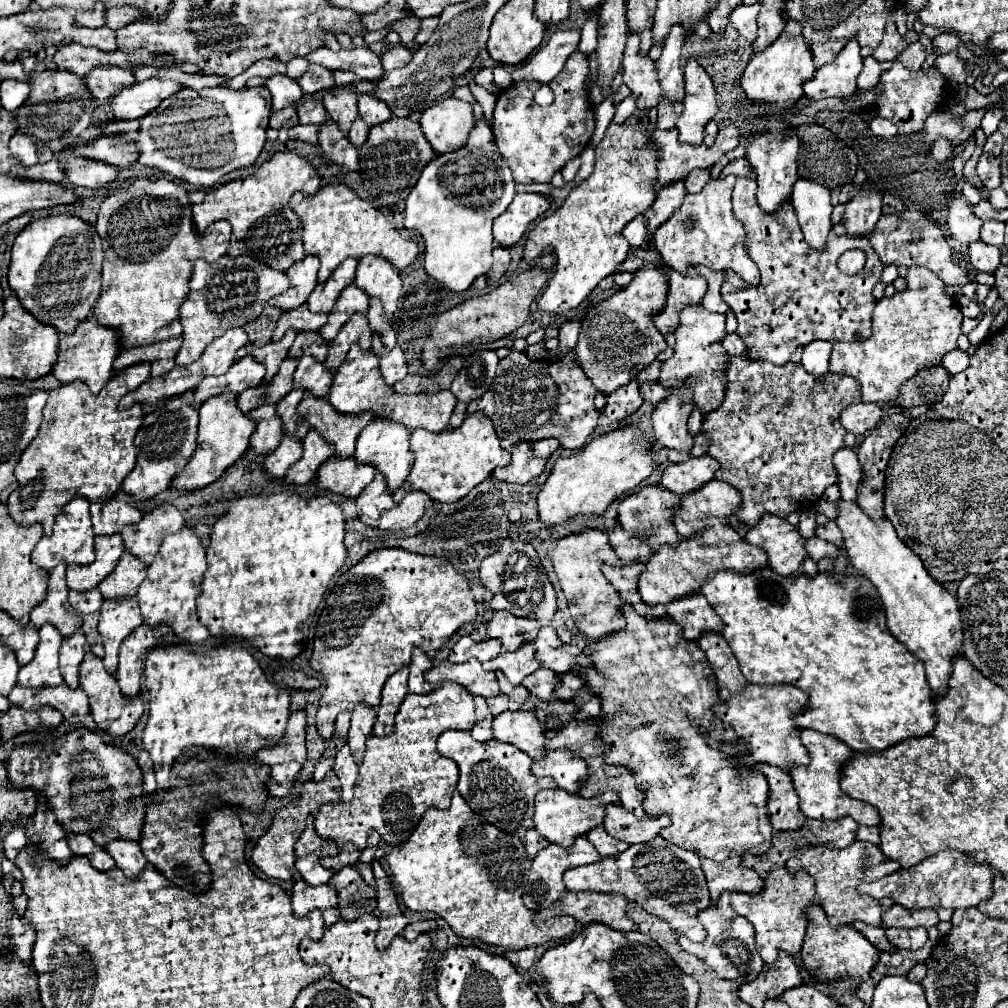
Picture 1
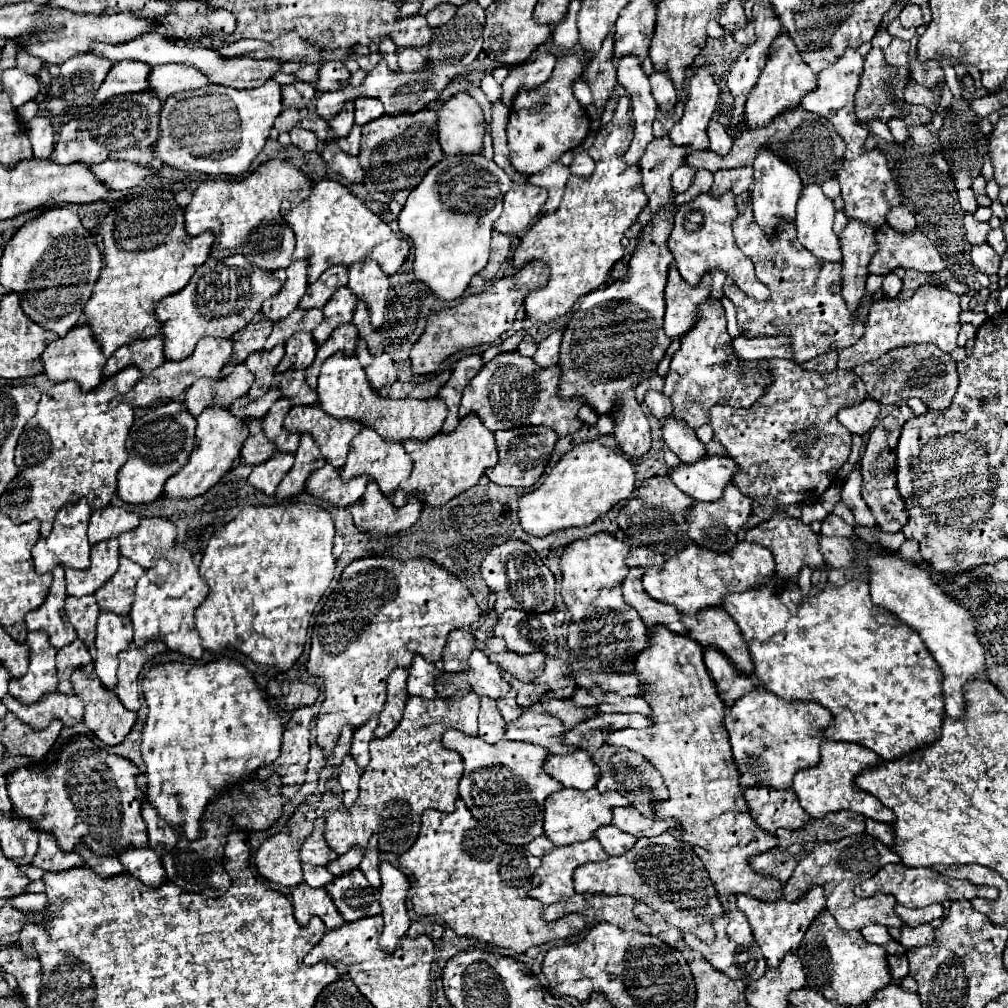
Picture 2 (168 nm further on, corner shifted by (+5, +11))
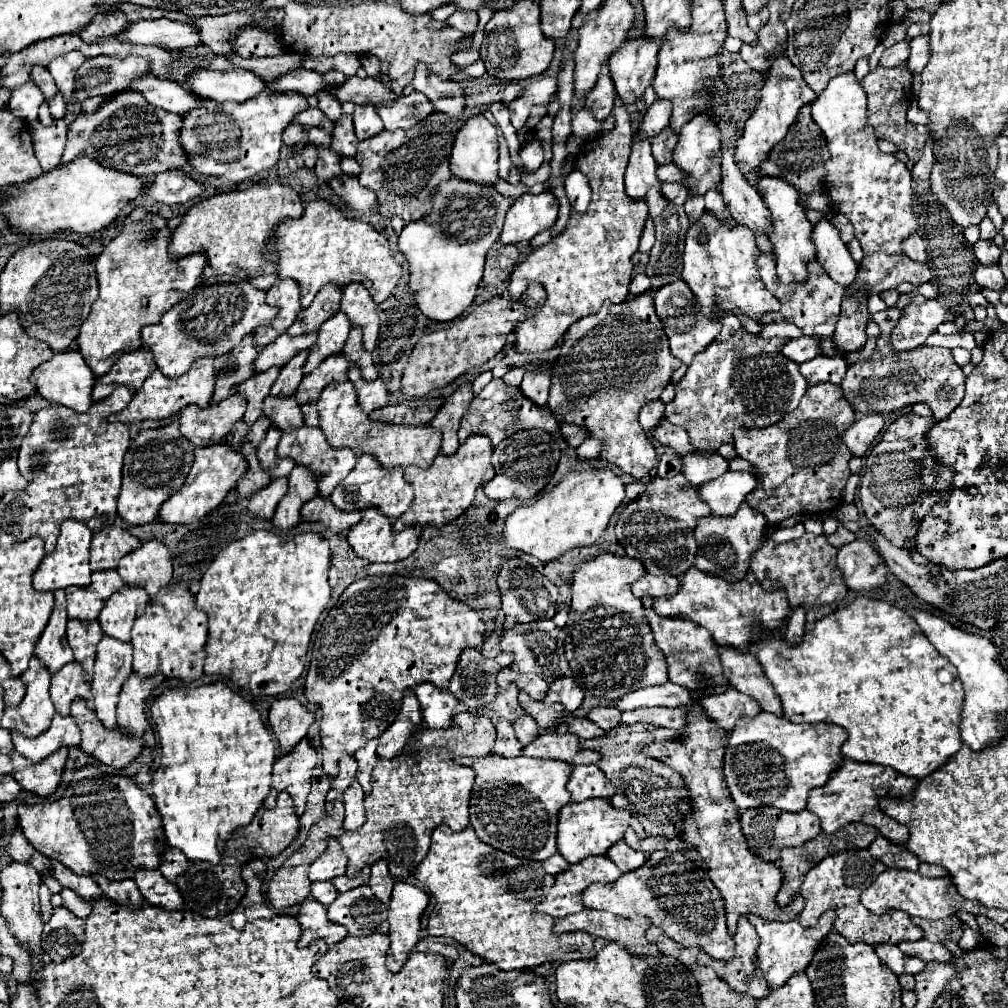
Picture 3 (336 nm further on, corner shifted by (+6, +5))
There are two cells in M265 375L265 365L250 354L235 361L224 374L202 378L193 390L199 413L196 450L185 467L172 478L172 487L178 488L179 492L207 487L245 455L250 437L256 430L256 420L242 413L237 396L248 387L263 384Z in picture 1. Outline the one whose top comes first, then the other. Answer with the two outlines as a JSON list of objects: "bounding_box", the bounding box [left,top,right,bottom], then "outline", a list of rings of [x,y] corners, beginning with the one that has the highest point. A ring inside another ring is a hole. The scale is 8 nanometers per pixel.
[{"bounding_box":[193,354,265,407],"outline":[[[251,354],[246,355],[235,361],[224,374],[203,377],[193,390],[195,404],[198,407],[216,394],[232,392],[239,396],[244,389],[263,384],[265,375],[265,365],[256,361]]]},{"bounding_box":[171,393,256,492],"outline":[[[222,393],[201,403],[197,411],[199,424],[197,446],[185,467],[172,478],[171,486],[179,492],[201,489],[220,478],[226,470],[245,455],[249,448],[250,437],[256,430],[256,420],[242,413],[236,394]]]}]

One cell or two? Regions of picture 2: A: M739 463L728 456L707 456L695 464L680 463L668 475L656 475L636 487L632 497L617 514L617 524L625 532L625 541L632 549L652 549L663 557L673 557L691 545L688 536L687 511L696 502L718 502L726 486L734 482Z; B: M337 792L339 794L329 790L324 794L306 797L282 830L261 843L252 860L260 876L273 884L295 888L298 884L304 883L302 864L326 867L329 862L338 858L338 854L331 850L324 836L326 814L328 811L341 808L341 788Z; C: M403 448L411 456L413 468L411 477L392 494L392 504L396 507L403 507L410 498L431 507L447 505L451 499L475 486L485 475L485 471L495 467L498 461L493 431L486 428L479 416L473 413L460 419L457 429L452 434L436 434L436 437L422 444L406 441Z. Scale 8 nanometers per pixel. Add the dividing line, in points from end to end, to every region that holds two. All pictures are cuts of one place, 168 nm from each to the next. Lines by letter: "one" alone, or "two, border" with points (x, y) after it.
A: two, border (669, 475), (670, 479), (684, 493), (687, 493), (696, 501)
B: two, border (325, 817), (321, 816), (313, 824), (311, 833), (302, 844), (299, 850), (302, 863)
C: one

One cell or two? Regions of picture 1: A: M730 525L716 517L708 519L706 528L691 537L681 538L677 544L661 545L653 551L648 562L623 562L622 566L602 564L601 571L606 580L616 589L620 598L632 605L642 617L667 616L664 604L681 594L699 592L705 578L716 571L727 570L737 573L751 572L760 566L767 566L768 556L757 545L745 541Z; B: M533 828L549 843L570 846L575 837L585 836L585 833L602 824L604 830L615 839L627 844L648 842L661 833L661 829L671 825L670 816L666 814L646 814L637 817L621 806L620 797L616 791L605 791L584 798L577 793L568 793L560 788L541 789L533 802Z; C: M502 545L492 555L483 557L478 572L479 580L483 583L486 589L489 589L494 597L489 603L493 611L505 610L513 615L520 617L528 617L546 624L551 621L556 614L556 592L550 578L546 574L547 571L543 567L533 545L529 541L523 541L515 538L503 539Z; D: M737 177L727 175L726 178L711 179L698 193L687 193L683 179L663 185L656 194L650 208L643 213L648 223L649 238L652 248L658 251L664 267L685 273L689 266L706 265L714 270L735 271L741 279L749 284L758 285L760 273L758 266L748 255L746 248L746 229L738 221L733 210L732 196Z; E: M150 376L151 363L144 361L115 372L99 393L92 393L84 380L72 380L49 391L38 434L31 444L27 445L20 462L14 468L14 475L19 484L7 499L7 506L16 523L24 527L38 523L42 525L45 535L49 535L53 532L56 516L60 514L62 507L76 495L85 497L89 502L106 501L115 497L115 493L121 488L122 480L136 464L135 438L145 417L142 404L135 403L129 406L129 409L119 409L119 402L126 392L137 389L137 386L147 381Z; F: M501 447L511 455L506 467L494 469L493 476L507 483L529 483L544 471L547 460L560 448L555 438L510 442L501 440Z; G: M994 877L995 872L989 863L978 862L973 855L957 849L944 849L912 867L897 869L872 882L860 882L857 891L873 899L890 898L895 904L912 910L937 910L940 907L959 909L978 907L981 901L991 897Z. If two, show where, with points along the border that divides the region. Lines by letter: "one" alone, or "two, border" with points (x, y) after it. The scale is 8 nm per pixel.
A: two, border (645, 562), (641, 573), (636, 578), (636, 591), (640, 598), (648, 604), (663, 604)
B: two, border (620, 805), (608, 803), (604, 807), (602, 823)
C: one
D: two, border (687, 193), (675, 209), (655, 229), (650, 238)
E: one
F: one
G: one

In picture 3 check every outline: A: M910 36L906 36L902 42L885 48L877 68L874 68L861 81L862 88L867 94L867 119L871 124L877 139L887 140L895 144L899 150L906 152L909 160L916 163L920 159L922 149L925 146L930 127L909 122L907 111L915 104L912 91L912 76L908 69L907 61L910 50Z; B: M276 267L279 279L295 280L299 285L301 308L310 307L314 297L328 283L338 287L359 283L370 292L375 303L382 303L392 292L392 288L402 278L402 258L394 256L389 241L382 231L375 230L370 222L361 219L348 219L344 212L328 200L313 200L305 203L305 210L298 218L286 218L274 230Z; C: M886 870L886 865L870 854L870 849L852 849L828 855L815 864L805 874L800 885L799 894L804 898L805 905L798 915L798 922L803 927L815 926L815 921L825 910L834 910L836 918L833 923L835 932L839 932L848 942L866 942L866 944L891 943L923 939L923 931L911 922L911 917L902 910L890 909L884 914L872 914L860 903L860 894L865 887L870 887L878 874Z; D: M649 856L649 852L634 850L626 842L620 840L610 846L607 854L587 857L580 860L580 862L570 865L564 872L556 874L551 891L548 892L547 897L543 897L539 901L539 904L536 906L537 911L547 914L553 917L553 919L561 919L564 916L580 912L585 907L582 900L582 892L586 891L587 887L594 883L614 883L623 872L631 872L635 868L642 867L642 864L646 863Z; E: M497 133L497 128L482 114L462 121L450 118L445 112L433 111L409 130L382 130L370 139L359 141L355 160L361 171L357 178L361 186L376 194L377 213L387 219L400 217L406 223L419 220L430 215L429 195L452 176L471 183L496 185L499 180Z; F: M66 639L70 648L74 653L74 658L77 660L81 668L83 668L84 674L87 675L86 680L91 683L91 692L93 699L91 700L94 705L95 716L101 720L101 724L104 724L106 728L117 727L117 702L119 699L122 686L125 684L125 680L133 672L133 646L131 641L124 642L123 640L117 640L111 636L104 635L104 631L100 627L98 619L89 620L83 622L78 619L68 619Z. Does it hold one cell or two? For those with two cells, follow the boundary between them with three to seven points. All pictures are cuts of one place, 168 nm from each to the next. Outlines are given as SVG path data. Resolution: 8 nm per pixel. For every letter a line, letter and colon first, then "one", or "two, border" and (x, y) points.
A: two, border (906, 62), (904, 61), (894, 67), (879, 66)
B: one
C: one
D: two, border (605, 854), (613, 863), (622, 872)
E: two, border (463, 121), (454, 134), (449, 153), (448, 167), (452, 175)
F: two, border (103, 634), (96, 644), (95, 660), (90, 677), (91, 682)

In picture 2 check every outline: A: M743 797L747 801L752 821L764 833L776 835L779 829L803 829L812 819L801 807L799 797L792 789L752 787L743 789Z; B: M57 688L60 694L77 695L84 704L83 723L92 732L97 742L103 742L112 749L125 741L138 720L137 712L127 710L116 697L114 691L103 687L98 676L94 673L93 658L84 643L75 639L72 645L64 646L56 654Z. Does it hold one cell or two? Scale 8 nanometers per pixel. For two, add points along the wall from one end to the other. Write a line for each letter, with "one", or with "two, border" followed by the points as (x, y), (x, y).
A: one
B: two, border (93, 673), (88, 675), (77, 668), (73, 672), (70, 676), (70, 684), (74, 694)

